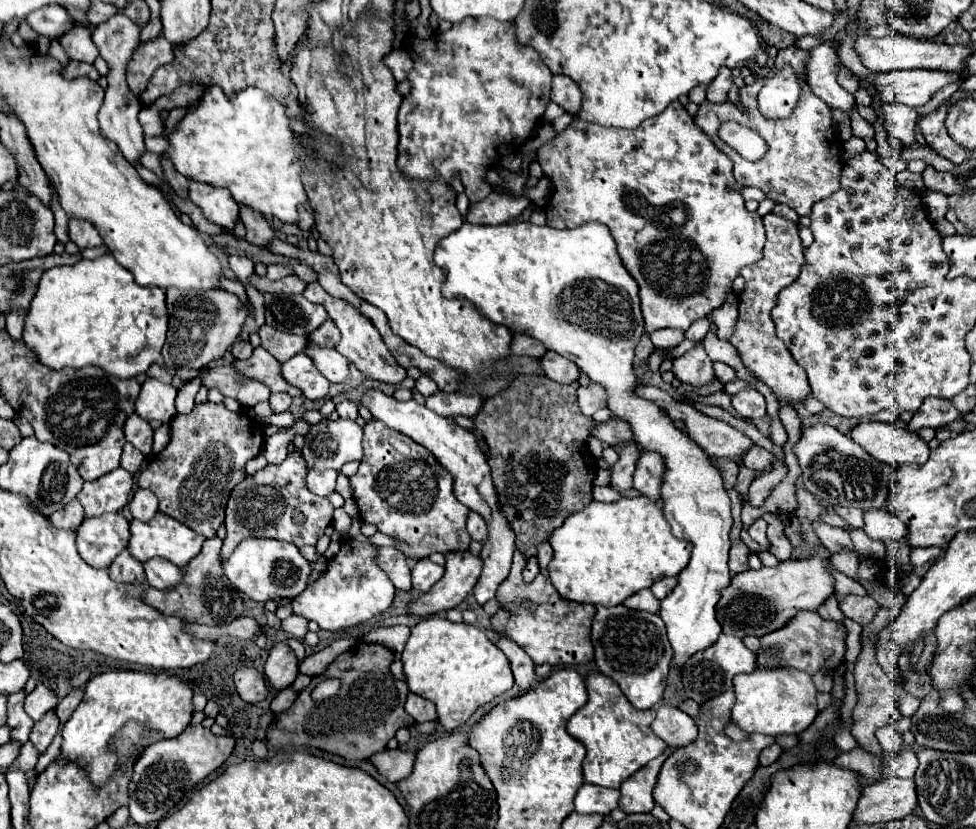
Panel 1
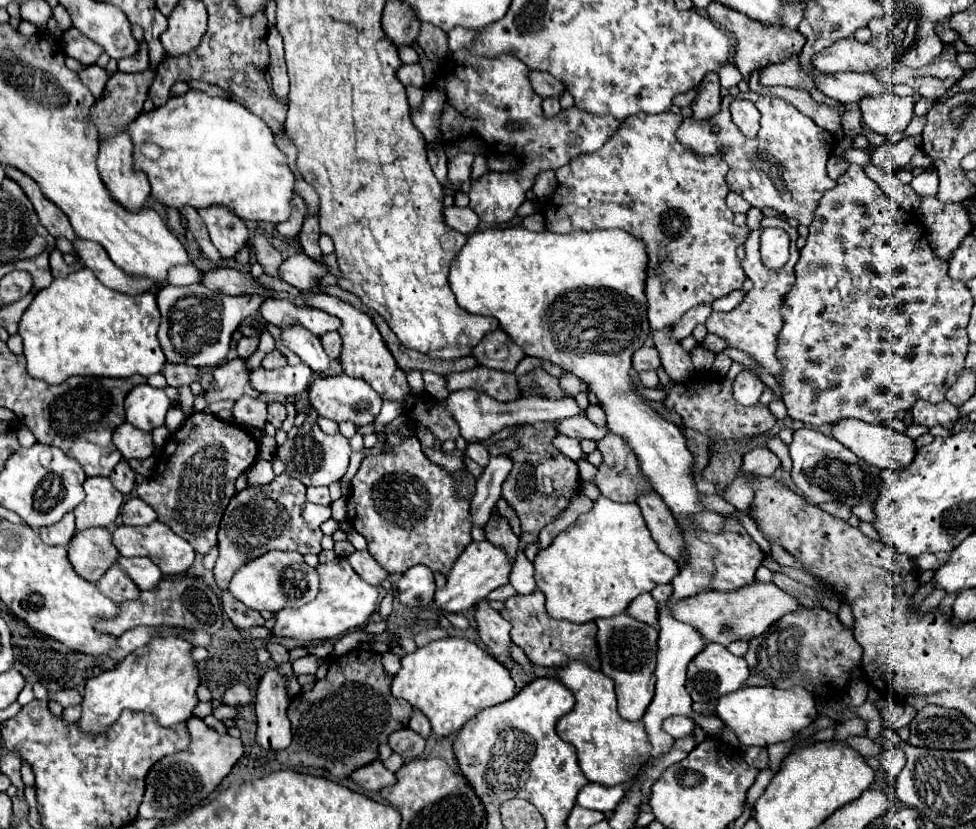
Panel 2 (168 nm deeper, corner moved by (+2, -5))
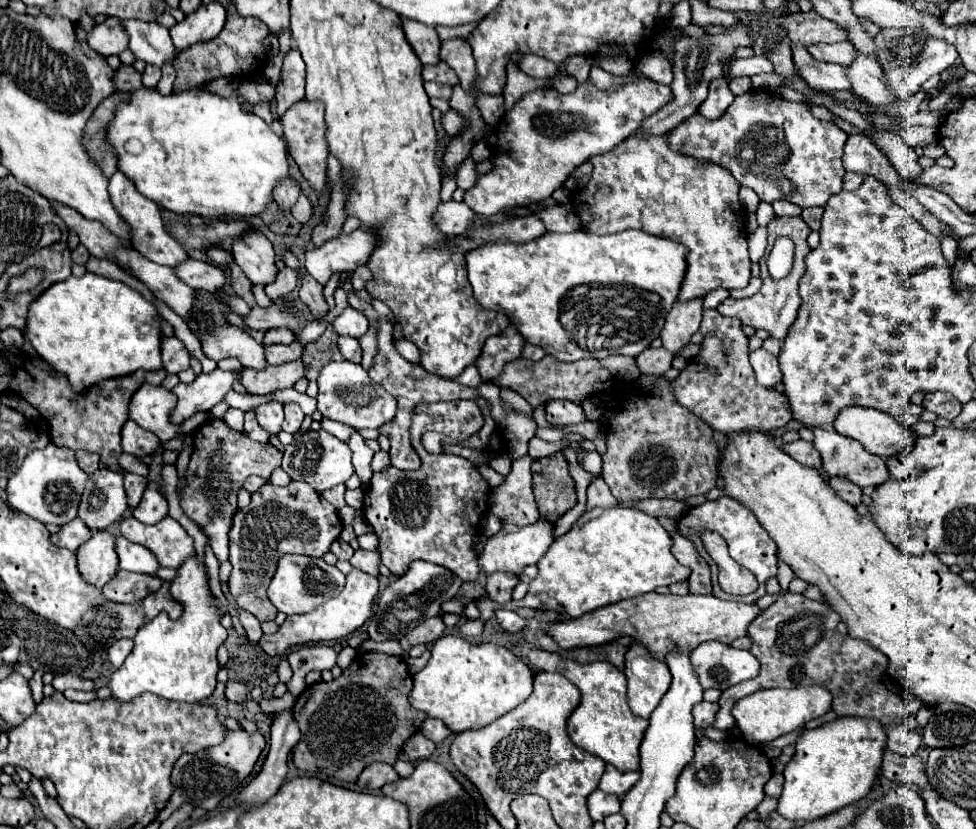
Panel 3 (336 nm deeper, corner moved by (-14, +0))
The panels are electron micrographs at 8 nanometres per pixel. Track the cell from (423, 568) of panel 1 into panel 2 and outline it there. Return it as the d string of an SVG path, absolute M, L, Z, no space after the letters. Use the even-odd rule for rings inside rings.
M424 565L410 567L394 583L394 589L398 591L398 599L404 607L422 609L434 599L434 593L436 593L434 573L428 571L428 567Z

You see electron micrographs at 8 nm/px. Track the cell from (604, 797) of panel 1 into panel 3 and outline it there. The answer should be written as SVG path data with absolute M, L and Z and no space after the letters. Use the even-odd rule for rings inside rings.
M606 766L606 772L600 780L600 790L606 794L614 794L618 798L624 798L624 794L640 780L640 772L620 772L614 766Z

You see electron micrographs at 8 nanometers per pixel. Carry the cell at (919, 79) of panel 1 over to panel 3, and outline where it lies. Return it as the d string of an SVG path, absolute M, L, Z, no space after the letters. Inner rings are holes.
M796 46L792 52L794 64L800 68L802 80L818 90L852 90L846 68L840 64L828 64L814 60L804 46Z

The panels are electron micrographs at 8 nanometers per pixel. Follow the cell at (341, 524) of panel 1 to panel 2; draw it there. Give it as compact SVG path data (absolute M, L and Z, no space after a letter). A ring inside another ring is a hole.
M340 497L338 501L332 501L330 509L332 509L332 519L336 519L336 521L346 519L346 499L344 497Z

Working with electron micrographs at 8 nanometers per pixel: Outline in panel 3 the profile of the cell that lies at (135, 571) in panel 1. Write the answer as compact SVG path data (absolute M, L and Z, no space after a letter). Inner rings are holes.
M118 570L116 576L102 588L104 596L112 602L140 602L148 594L160 590L162 580L148 574L136 574L128 570Z

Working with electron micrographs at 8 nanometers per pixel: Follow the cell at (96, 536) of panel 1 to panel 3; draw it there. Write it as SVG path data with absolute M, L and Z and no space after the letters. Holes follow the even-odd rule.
M96 530L96 532L92 534L92 538L90 538L84 546L80 546L78 552L76 552L80 574L82 574L84 578L88 578L88 582L90 582L92 586L96 586L96 588L102 588L102 586L116 574L116 570L118 570L118 558L116 558L116 548L114 548L114 544L116 544L116 536L114 536L114 534L110 534L110 532L106 532L106 530Z

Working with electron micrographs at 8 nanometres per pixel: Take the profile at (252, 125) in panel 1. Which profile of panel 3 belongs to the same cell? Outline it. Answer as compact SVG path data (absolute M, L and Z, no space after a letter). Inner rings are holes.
M146 88L136 90L130 102L118 106L116 116L108 126L108 142L116 148L118 168L134 180L138 192L178 214L198 214L204 218L258 216L274 202L274 188L290 176L284 140L238 100L222 98L202 88L192 88L170 96L160 96L156 90ZM132 138L140 140L140 154L130 154L126 150L126 142Z

